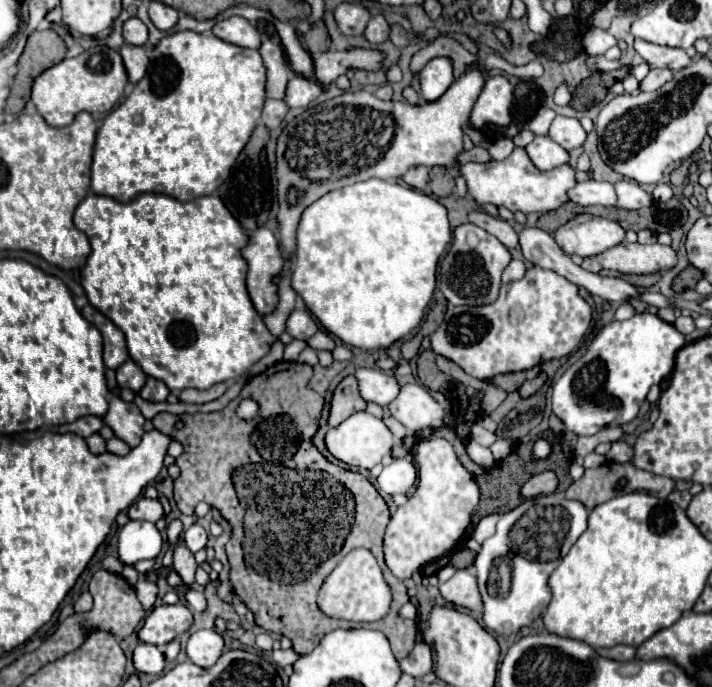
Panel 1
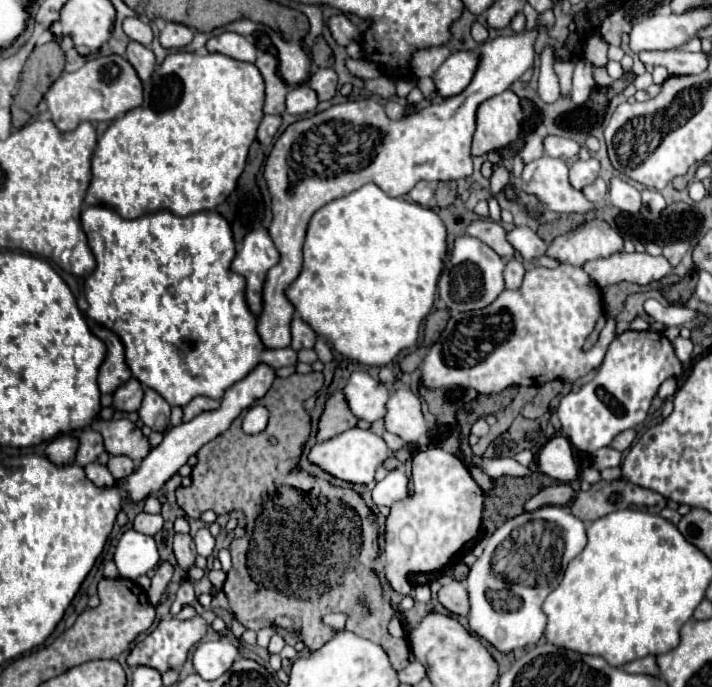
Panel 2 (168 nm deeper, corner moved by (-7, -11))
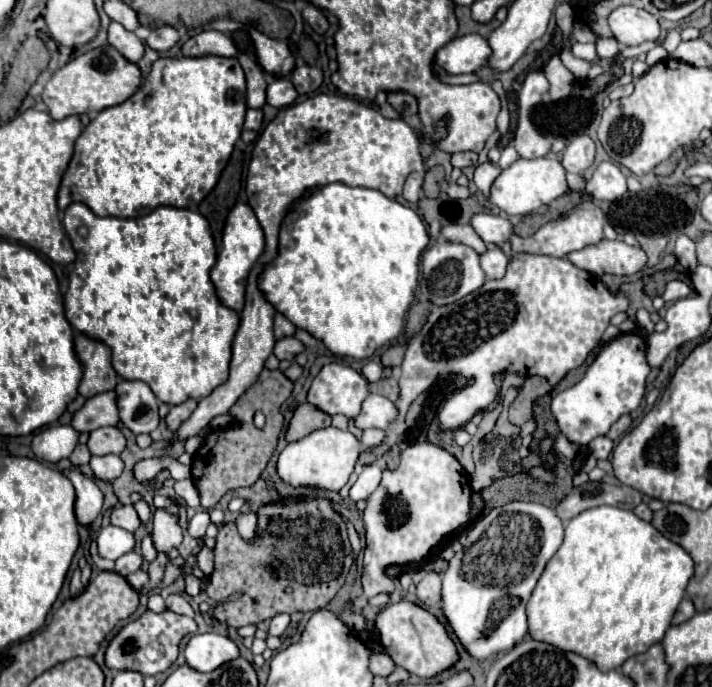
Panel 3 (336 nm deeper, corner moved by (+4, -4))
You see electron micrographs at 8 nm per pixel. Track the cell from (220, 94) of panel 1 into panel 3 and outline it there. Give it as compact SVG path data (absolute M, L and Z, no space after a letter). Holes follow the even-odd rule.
M158 58L138 92L124 104L102 110L76 138L74 156L58 190L60 212L80 200L98 216L144 216L160 204L188 208L204 200L240 138L246 114L246 80L236 58Z

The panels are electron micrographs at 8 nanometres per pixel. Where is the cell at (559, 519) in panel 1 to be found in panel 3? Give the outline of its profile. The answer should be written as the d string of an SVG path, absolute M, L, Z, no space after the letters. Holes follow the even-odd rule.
M508 502L500 508L492 508L490 514L480 518L466 536L462 552L456 552L448 570L442 574L442 612L458 636L464 650L474 660L486 660L498 652L512 650L528 632L526 602L544 572L546 562L556 554L564 538L562 520L556 512L536 502Z

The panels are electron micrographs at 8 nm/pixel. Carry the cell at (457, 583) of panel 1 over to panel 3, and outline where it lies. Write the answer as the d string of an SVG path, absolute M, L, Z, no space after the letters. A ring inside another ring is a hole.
M428 572L420 584L416 584L416 596L424 606L440 604L440 590L442 590L442 576L436 572Z

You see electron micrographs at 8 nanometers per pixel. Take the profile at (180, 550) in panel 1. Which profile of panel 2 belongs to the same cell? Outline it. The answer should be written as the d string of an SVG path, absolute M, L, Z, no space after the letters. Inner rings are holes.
M175 535L175 541L173 541L173 551L175 551L175 557L177 557L177 563L183 571L189 571L193 565L195 565L195 543L191 539L191 535Z

